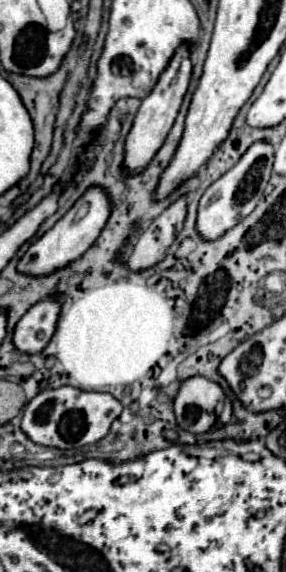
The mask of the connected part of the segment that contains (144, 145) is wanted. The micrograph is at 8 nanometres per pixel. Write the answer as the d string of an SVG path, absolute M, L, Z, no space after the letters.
M183 44L177 54L173 56L171 64L167 66L167 70L159 76L159 82L155 86L155 90L141 102L141 108L137 110L135 122L125 138L125 170L129 170L129 174L139 174L141 170L145 170L145 166L151 162L151 158L157 154L157 150L163 146L177 114L183 102L183 96L187 92L189 86L189 78L191 78L191 62L189 62L189 46Z

